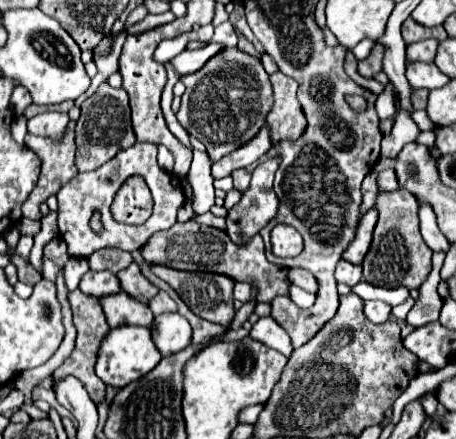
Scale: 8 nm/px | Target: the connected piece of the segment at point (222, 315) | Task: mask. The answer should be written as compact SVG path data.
M152 266L152 272L162 278L164 282L168 282L178 296L188 304L188 308L214 324L222 324L228 326L228 322L234 316L234 306L232 306L232 288L234 288L234 280L230 280L228 276L220 276L220 274L208 274L208 272L182 272L182 270L172 270L166 266Z

